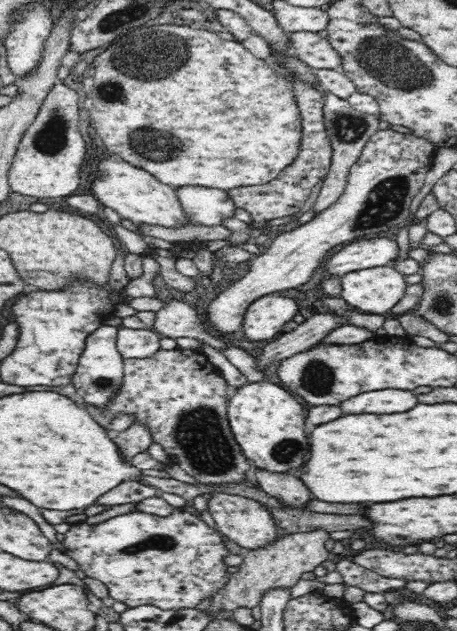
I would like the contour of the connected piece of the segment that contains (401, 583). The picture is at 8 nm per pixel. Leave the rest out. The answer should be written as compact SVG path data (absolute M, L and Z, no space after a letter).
M347 556L337 559L336 571L343 576L344 584L357 586L357 588L373 594L405 587L409 582L409 580L405 580L404 578L387 578L386 576L381 576L375 571L359 566Z

